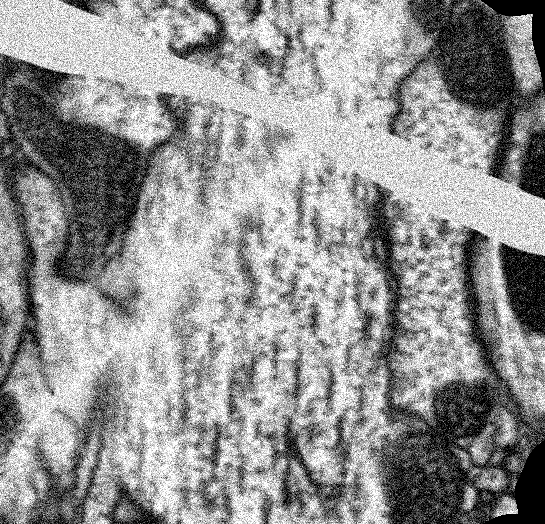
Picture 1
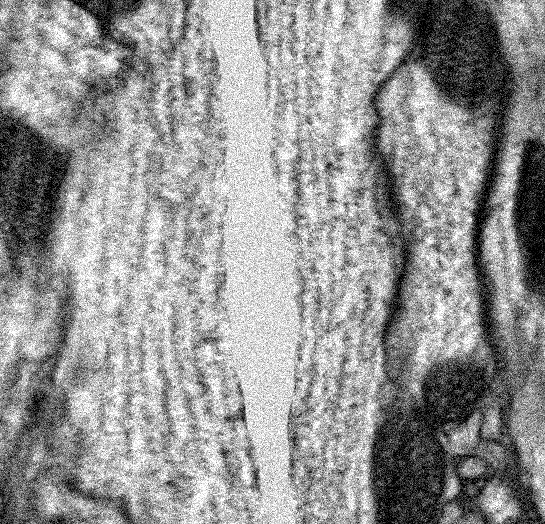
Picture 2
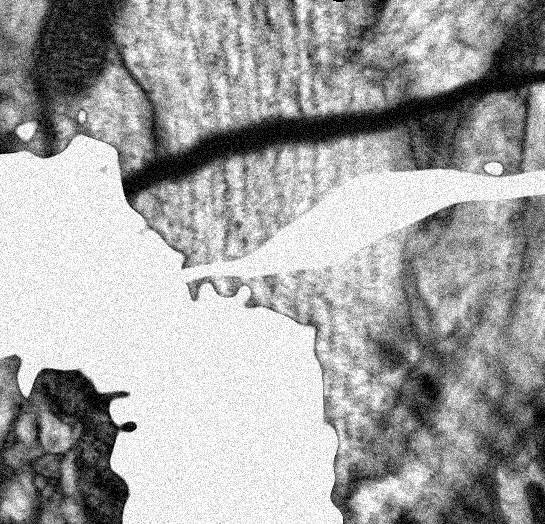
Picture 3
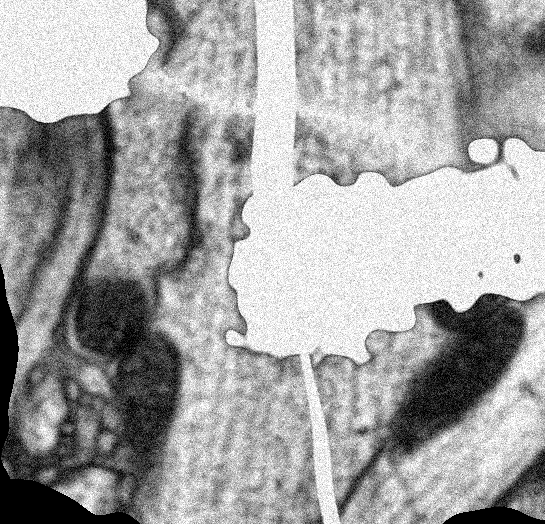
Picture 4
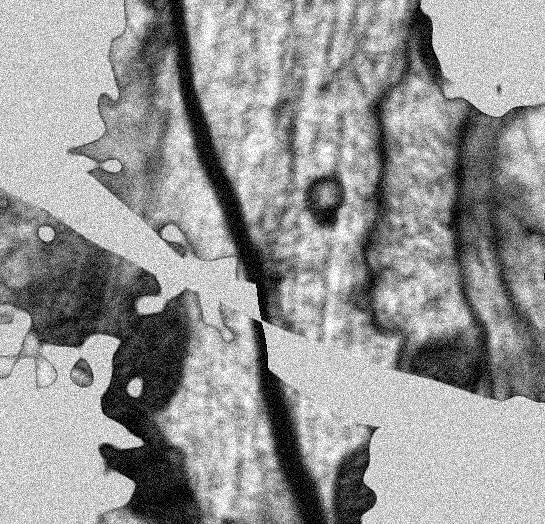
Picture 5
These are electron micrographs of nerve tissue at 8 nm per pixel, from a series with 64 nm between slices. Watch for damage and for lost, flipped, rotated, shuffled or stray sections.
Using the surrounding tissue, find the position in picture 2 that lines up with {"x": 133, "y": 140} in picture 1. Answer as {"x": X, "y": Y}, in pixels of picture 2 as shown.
{"x": 61, "y": 145}

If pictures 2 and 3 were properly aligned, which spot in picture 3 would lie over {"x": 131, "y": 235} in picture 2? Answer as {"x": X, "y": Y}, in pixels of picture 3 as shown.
{"x": 325, "y": 160}

